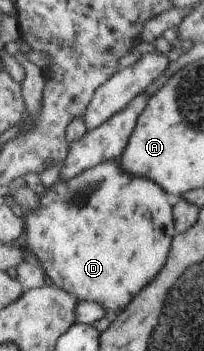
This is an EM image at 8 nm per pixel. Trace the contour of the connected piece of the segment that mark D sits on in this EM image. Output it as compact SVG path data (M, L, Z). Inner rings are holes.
M111 160L110 162L103 162L101 165L95 166L90 170L85 170L79 177L70 180L59 180L53 184L45 192L40 194L41 201L39 207L34 210L30 210L27 216L28 233L28 249L38 256L38 259L46 269L49 278L52 279L59 287L65 288L67 291L74 293L80 299L80 301L87 300L92 302L102 303L109 311L123 311L161 273L161 269L167 265L167 261L170 258L171 250L174 247L174 239L178 233L178 223L174 214L175 198L160 184L152 179L131 175L122 164L121 160ZM101 201L103 205L105 203L115 203L109 209L103 211L101 215Z

